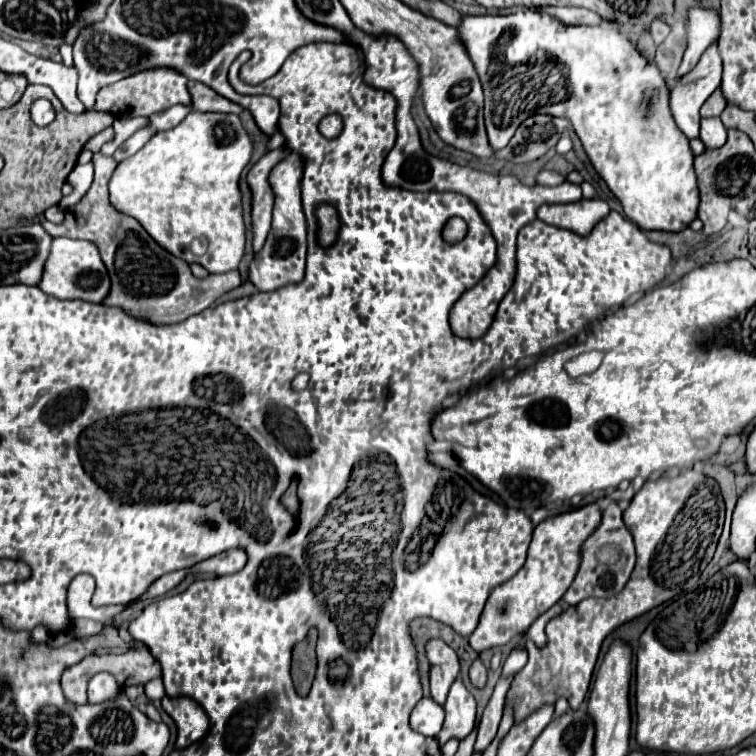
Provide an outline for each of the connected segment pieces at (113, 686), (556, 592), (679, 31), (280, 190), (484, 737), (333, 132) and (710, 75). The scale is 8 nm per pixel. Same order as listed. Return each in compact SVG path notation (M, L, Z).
M100 672L90 680L90 702L104 702L106 698L114 698L118 694L118 684L108 672Z
M594 502L578 510L550 516L534 528L526 564L508 582L494 588L484 606L478 628L468 638L474 652L482 654L484 650L508 644L516 634L526 632L540 614L544 614L564 596L564 592L570 588L580 568L582 544L600 526L600 522L602 522L602 508Z
M664 14L660 18L670 26L670 34L658 46L654 62L664 76L670 76L670 72L676 72L676 68L680 66L686 50L686 24L674 14Z
M288 154L282 158L268 176L270 188L274 192L274 210L272 210L272 228L268 240L250 264L250 282L262 290L278 290L288 284L298 284L304 278L304 256L306 256L306 220L302 212L302 196L298 188L298 176L302 176L302 160Z
M508 676L508 678L500 678L496 688L494 688L494 694L482 714L482 720L480 720L480 726L478 726L478 736L476 736L476 744L474 744L474 752L484 752L490 742L494 740L496 732L498 732L498 726L500 726L500 718L502 718L502 708L504 708L504 700L506 700L506 692L512 684L512 678L514 676Z
M328 114L320 122L320 132L330 134L330 138L337 137L342 132L342 118L338 114Z
M714 42L690 74L670 88L670 108L678 128L692 140L700 138L700 106L720 86L722 58Z

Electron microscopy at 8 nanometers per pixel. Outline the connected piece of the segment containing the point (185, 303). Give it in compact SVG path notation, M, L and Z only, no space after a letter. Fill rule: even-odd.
M108 127L86 142L86 148L96 153L92 158L94 162L92 188L76 206L66 210L62 224L52 224L48 220L42 220L42 226L46 232L50 232L52 238L58 236L80 238L80 240L90 240L98 246L110 276L110 292L102 300L102 304L122 308L130 316L148 320L150 324L156 326L182 322L212 306L222 294L230 292L232 288L238 288L242 284L242 276L238 270L232 270L228 274L218 274L218 276L210 274L208 278L198 280L190 272L190 266L184 260L170 256L162 246L158 246L150 238L150 234L144 228L140 228L136 220L130 220L130 216L122 216L118 214L118 210L112 208L108 200L108 182L116 168L116 160L112 156L102 156L96 151L100 151L103 144L113 138L114 130Z

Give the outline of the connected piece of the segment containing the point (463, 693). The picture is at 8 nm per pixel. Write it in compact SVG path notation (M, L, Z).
M460 678L452 684L452 688L448 692L448 698L446 698L446 704L444 704L444 712L446 712L446 720L444 720L444 726L442 726L440 734L436 736L438 744L444 746L452 738L464 740L474 728L476 700L464 688Z

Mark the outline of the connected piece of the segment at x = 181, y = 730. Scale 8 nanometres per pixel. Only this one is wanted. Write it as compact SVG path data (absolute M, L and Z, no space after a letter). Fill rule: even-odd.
M164 696L162 708L172 716L172 720L178 726L178 738L174 746L176 750L188 748L208 732L208 716L198 702L186 696L180 696L180 698Z

